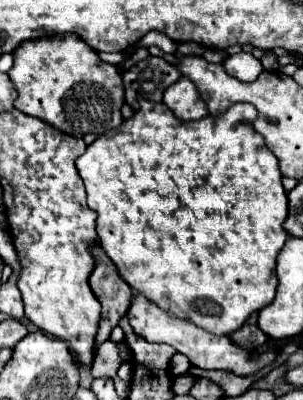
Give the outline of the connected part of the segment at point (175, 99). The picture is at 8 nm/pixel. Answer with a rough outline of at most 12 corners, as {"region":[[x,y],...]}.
{"region":[[184,76],[164,104],[184,122],[208,114],[192,80]]}

